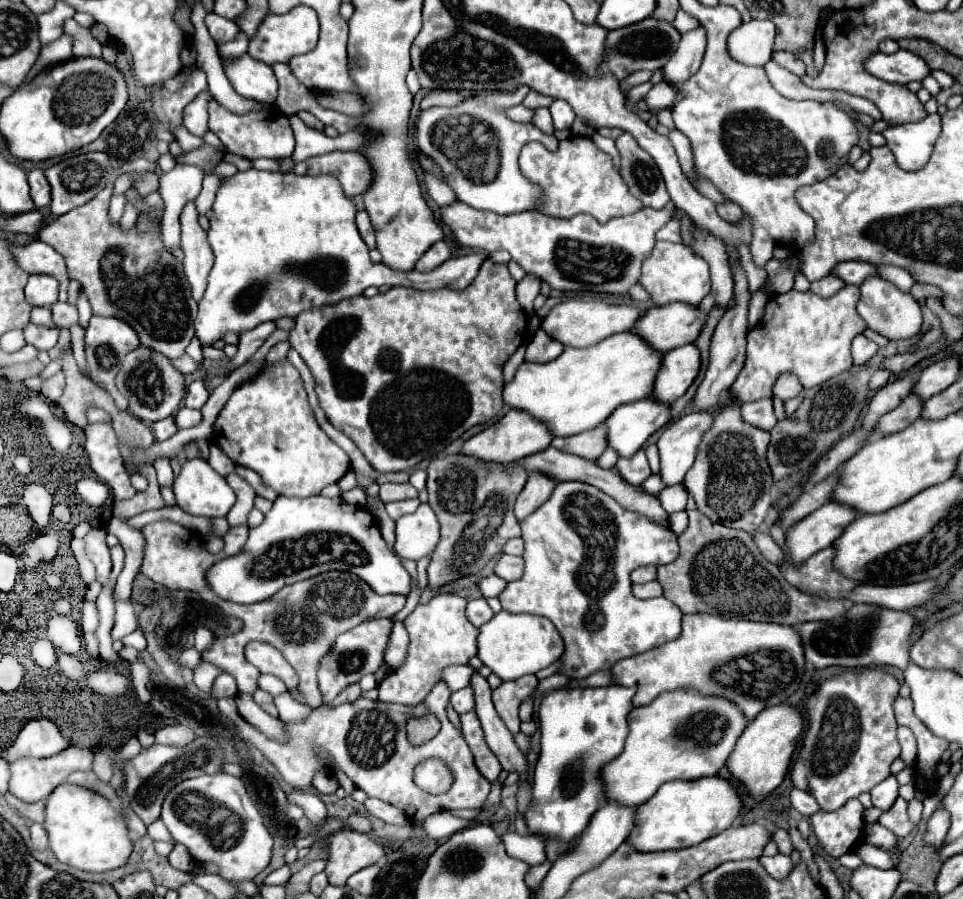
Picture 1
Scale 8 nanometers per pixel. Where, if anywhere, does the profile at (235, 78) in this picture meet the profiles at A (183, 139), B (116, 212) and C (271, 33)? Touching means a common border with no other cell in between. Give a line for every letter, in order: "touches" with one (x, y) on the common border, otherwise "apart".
A: apart
B: apart
C: touches (257, 59)

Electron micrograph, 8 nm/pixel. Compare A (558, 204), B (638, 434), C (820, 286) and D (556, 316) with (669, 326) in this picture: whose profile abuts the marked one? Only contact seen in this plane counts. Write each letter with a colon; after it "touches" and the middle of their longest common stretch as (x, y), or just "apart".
A: apart
B: apart
C: apart
D: touches (637, 320)

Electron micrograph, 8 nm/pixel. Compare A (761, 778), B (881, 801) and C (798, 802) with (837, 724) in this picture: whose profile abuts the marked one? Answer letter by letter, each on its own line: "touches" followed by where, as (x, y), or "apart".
A: touches (799, 742)
B: touches (879, 783)
C: touches (810, 794)

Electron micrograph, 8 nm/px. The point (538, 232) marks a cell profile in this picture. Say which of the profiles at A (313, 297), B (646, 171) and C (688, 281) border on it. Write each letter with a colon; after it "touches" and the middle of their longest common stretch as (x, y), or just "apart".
A: touches (481, 251)
B: touches (655, 208)
C: touches (643, 262)

